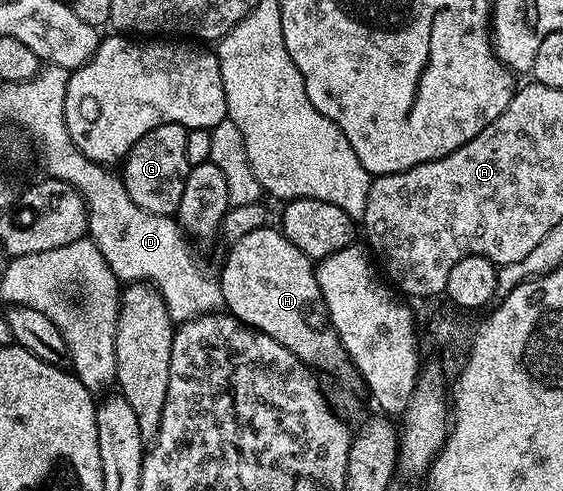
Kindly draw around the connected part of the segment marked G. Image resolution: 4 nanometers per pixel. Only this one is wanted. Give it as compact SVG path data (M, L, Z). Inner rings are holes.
M166 121L163 125L153 127L127 152L121 162L121 176L125 191L137 207L153 215L169 217L178 214L181 194L185 192L185 179L192 165L185 156L185 135L188 126L177 121Z

